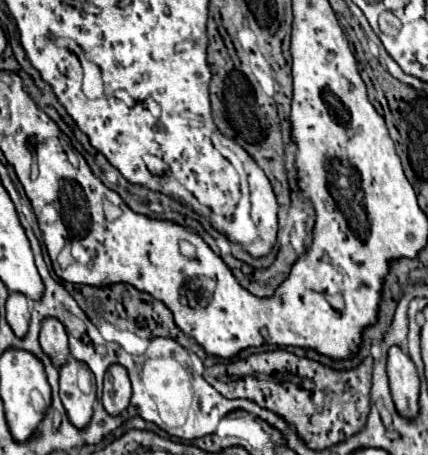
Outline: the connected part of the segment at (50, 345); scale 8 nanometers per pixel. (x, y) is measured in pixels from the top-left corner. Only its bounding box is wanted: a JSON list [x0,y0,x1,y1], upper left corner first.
[40,318,70,368]

